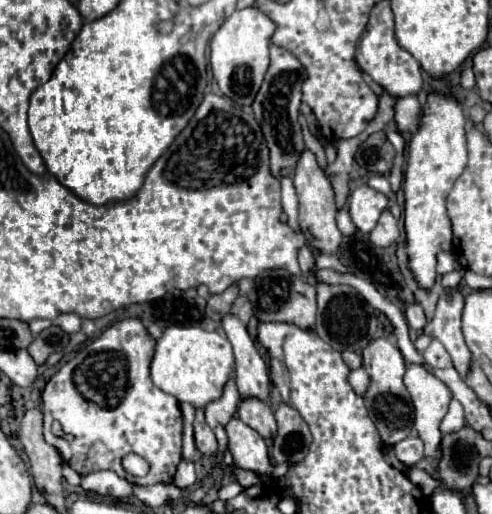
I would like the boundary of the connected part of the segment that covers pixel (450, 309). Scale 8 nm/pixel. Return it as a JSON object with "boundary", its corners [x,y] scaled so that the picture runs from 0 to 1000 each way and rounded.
{"boundary":[[[923,560],[915,572],[890,584],[882,623],[862,638],[862,650],[890,658],[919,693],[923,716],[935,724],[935,732],[947,732],[955,708],[955,681],[943,669],[943,654],[935,642],[939,599],[943,599],[943,576],[935,572],[931,560]]]}

